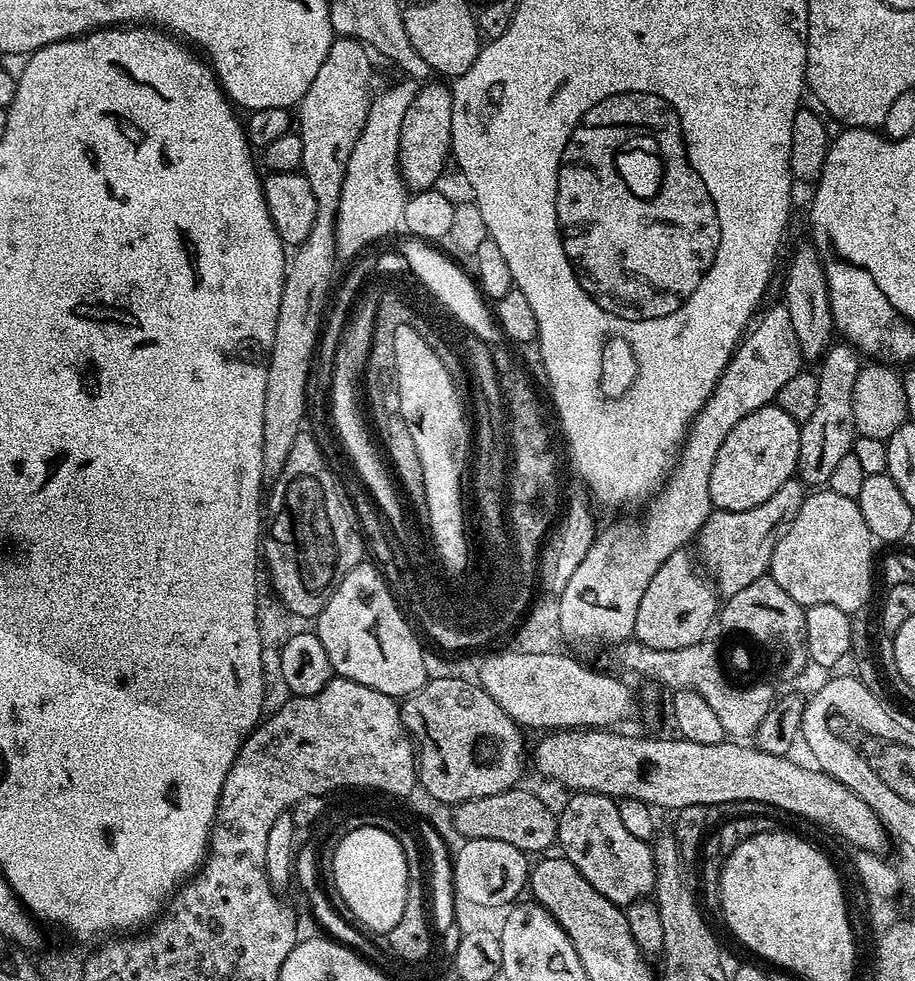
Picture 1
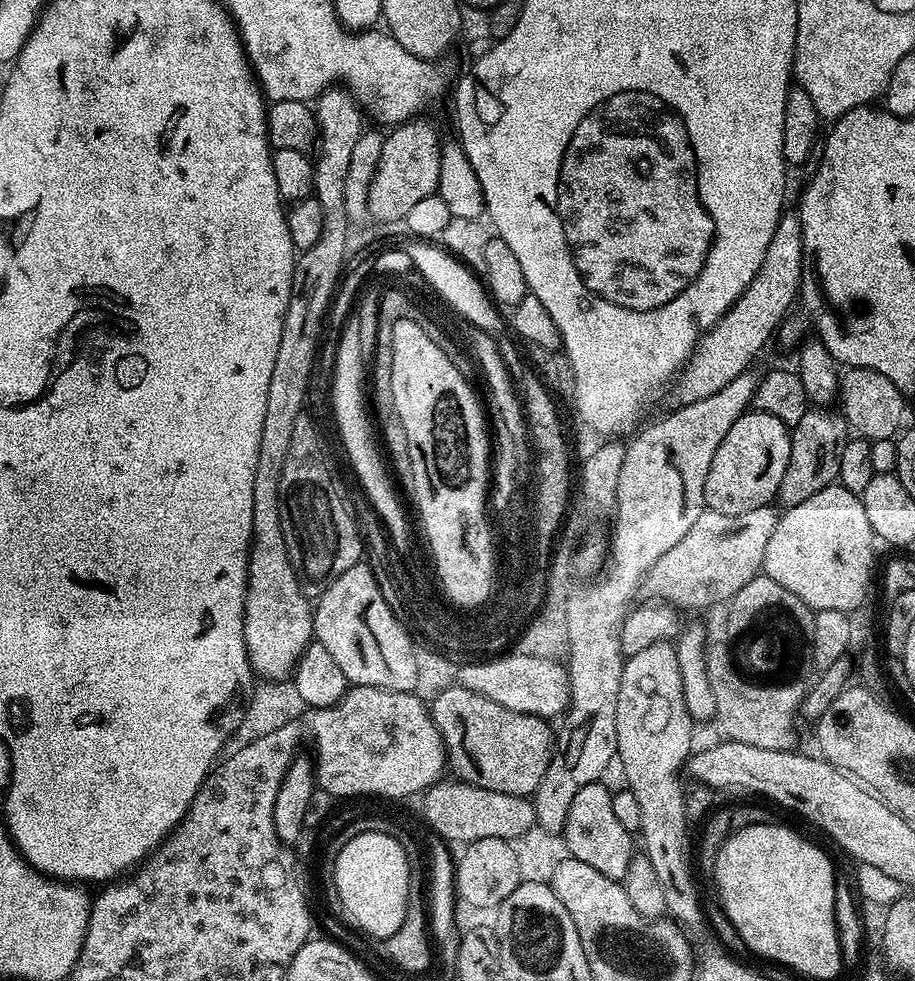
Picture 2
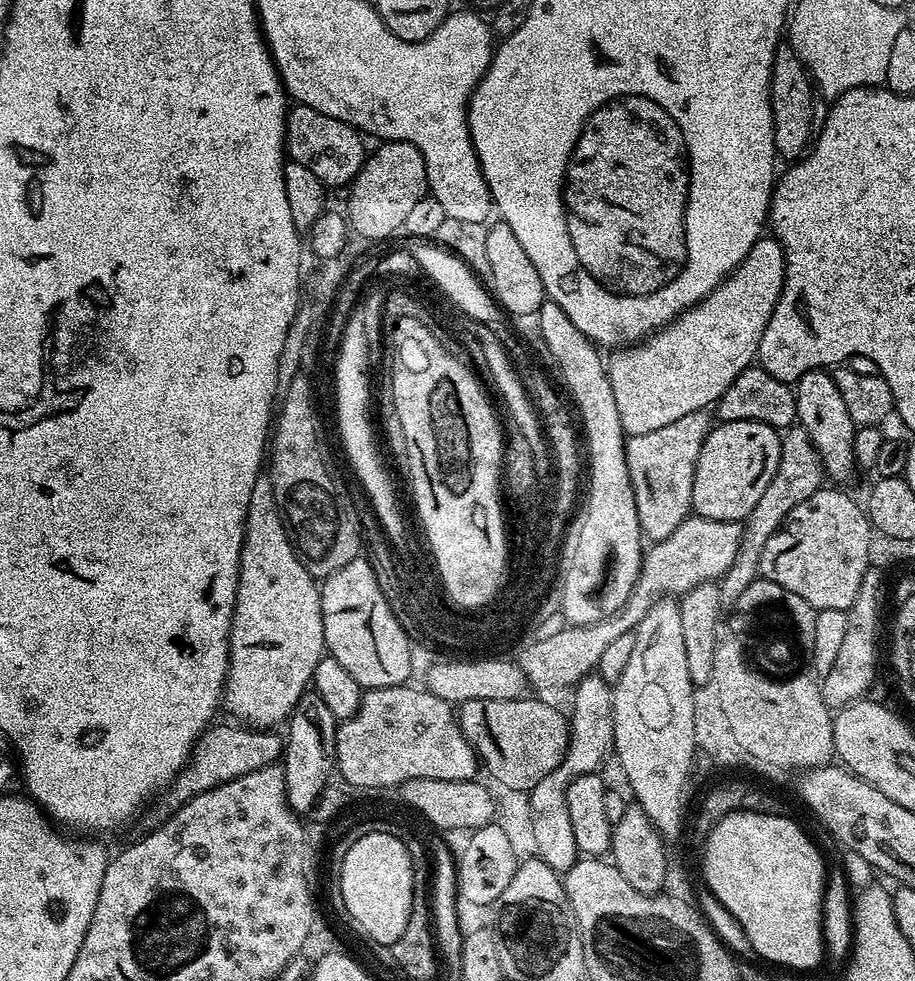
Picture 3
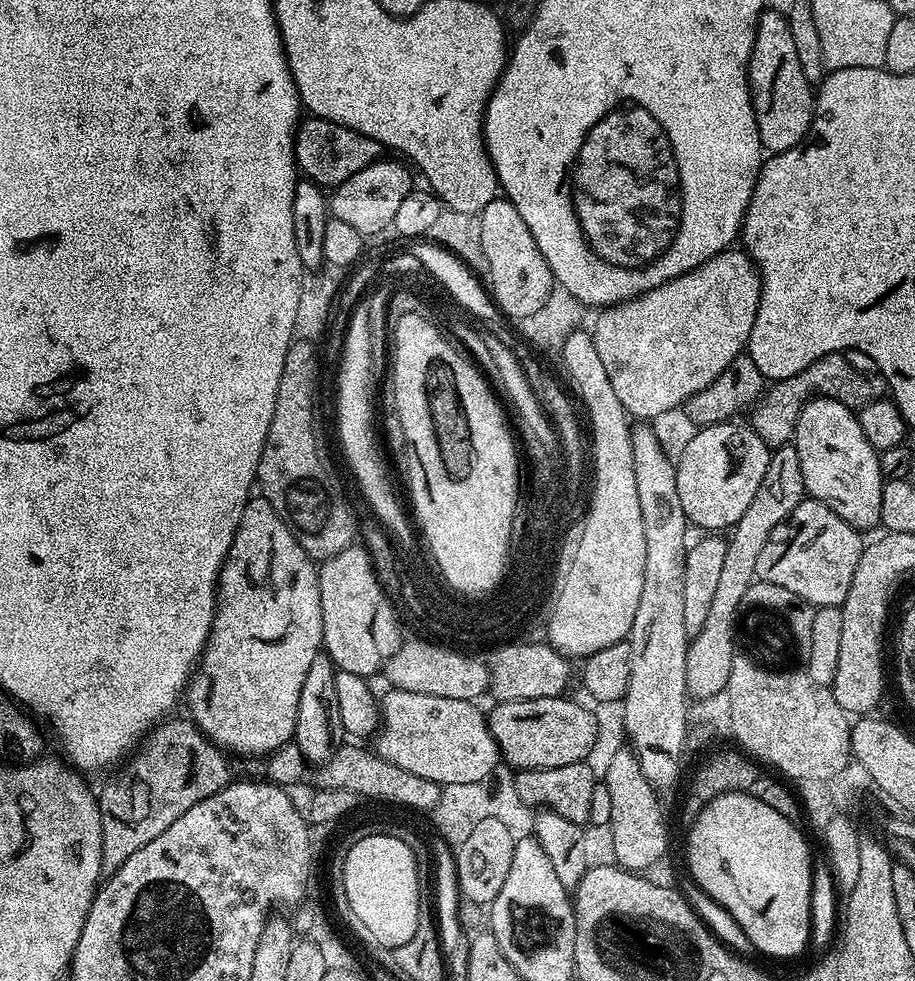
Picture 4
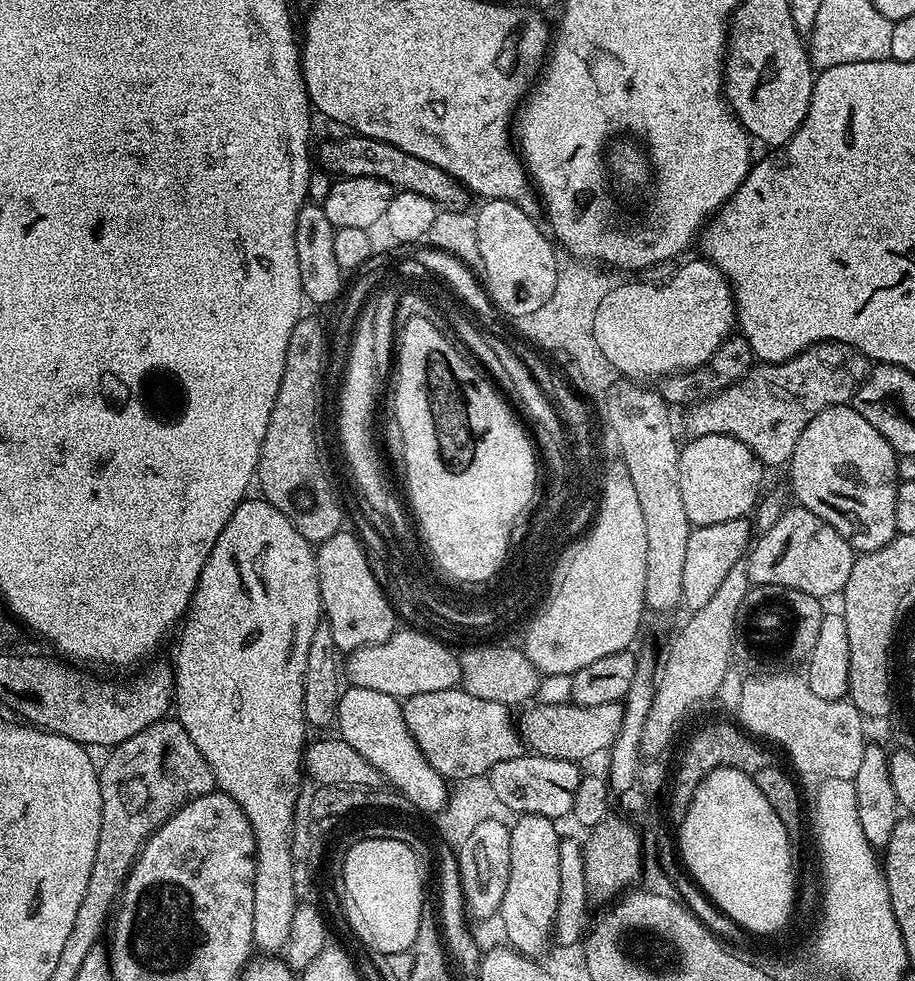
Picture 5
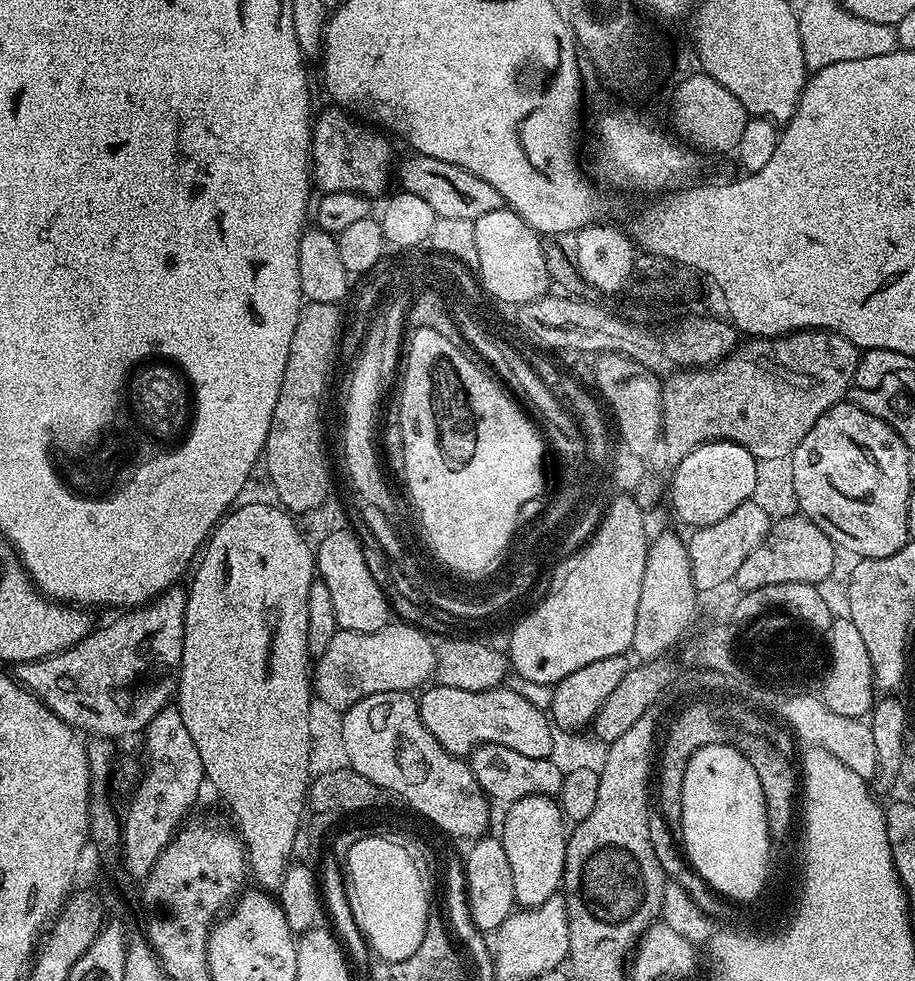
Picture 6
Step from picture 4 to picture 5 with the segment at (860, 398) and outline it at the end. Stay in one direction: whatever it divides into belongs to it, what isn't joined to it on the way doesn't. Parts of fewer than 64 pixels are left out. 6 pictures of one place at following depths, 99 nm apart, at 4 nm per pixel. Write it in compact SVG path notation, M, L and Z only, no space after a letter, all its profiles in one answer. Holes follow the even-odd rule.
M835 342L823 344L811 344L806 350L802 350L794 358L790 358L781 364L757 363L738 384L732 384L729 388L723 388L705 400L698 400L687 409L688 412L688 436L729 436L738 442L742 442L760 459L765 466L771 464L787 465L794 454L794 446L806 430L806 426L822 410L833 408L839 404L848 404L856 393L858 375L852 365L853 349Z

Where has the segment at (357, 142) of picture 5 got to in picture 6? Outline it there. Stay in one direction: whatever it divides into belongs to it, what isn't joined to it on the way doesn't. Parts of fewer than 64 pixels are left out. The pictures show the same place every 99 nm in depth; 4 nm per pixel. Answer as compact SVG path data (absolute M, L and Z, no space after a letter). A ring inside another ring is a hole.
M408 154L401 164L399 161L398 180L399 176L399 187L426 201L436 217L466 218L475 221L482 218L482 214L490 214L490 210L498 210L502 206L498 190L494 190L490 182L482 182L478 174L470 174L470 170L462 170L462 166L454 166L438 158Z

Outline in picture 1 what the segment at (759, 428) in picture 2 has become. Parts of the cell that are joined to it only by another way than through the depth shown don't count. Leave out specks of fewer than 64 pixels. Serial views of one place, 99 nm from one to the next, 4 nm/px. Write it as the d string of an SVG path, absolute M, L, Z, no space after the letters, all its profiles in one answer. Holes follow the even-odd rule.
M775 403L765 408L754 410L754 414L746 414L730 434L726 434L726 442L718 446L718 458L714 458L714 470L710 470L710 498L713 509L722 512L734 510L750 510L754 506L762 506L770 494L778 491L787 480L797 475L798 454L800 453L800 424L786 414L786 410L776 407Z

